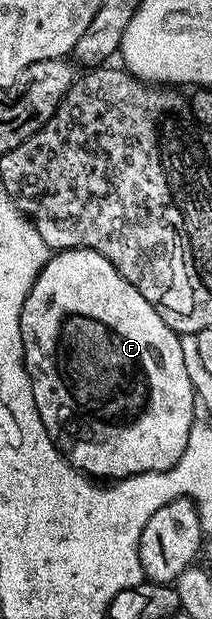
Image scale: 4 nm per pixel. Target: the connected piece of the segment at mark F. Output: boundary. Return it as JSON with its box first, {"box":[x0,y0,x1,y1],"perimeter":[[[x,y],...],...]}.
{"box":[21,249,196,479],"perimeter":[[[65,249],[56,252],[45,263],[45,267],[37,275],[29,295],[25,299],[25,307],[21,307],[21,343],[23,344],[23,362],[27,368],[29,379],[33,383],[33,399],[37,403],[37,411],[41,415],[41,423],[45,423],[47,433],[55,442],[56,449],[67,458],[67,462],[81,473],[95,479],[122,479],[138,473],[160,473],[177,463],[185,451],[189,441],[189,431],[196,424],[195,385],[191,382],[189,363],[181,351],[180,334],[174,333],[161,319],[159,310],[150,305],[137,291],[133,283],[129,283],[105,259],[105,255],[96,249]]]}

